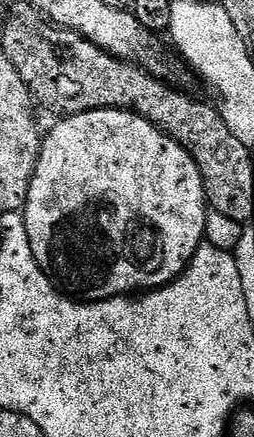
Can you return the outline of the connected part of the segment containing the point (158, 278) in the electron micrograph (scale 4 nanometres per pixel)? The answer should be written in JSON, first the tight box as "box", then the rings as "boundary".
{"box":[24,109,208,299],"boundary":[[[90,109],[86,113],[67,116],[63,121],[66,121],[63,125],[58,125],[50,134],[45,134],[24,206],[28,243],[39,267],[46,272],[51,281],[66,281],[71,294],[95,293],[93,296],[98,299],[153,291],[181,277],[199,245],[203,244],[205,237],[202,236],[206,233],[206,213],[208,214],[206,186],[202,183],[202,173],[192,154],[179,141],[174,141],[152,123],[148,123],[148,119],[135,113],[127,113],[124,109]]]}

